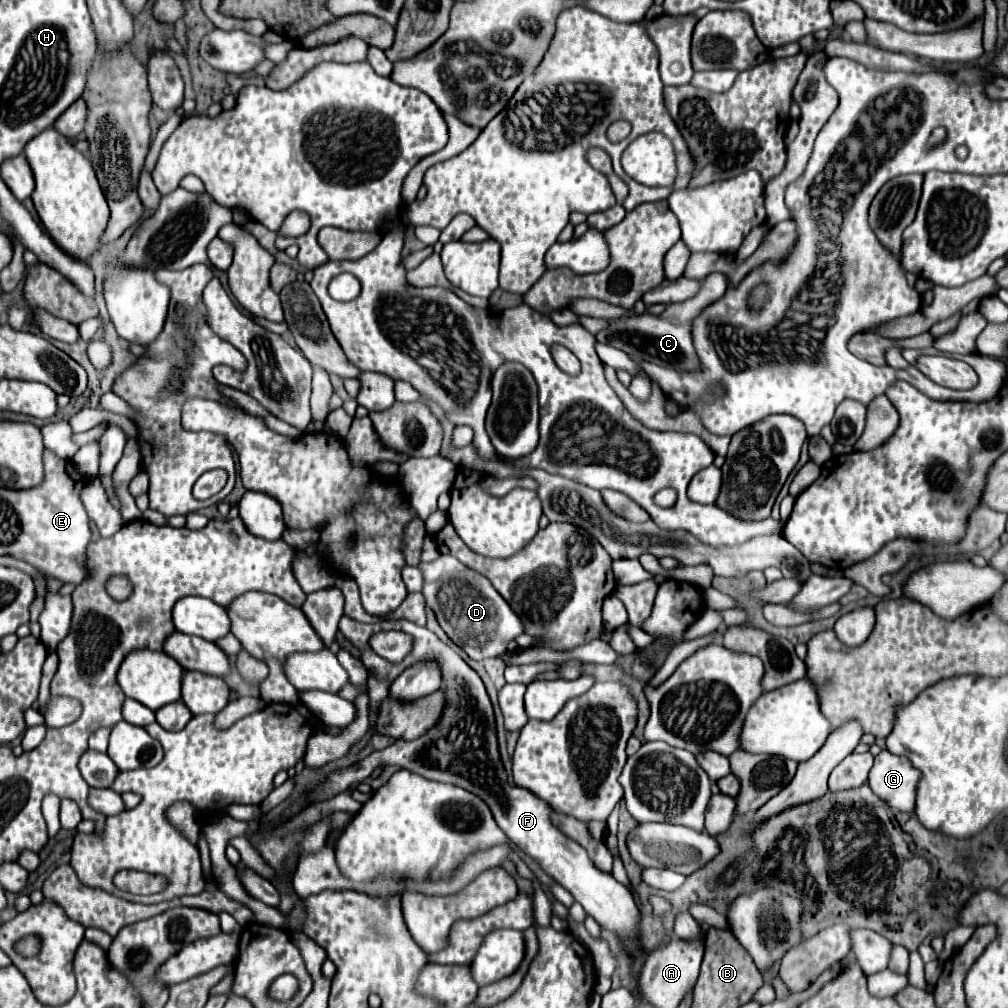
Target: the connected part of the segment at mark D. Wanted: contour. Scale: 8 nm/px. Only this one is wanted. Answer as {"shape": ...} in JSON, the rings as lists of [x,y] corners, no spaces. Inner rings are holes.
{"shape":[[[440,555],[432,563],[420,563],[424,571],[424,597],[426,605],[436,613],[436,619],[444,633],[466,651],[474,661],[488,657],[498,657],[506,653],[510,641],[524,633],[522,619],[512,611],[512,607],[502,599],[502,595],[492,587],[492,583],[468,569],[452,555]]]}

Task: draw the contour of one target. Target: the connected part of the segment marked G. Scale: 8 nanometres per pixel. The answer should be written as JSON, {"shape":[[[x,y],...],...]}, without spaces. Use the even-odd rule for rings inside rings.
{"shape":[[[882,749],[874,757],[868,785],[890,807],[896,807],[900,811],[914,811],[918,779],[920,773],[912,767],[908,757],[892,755]]]}

